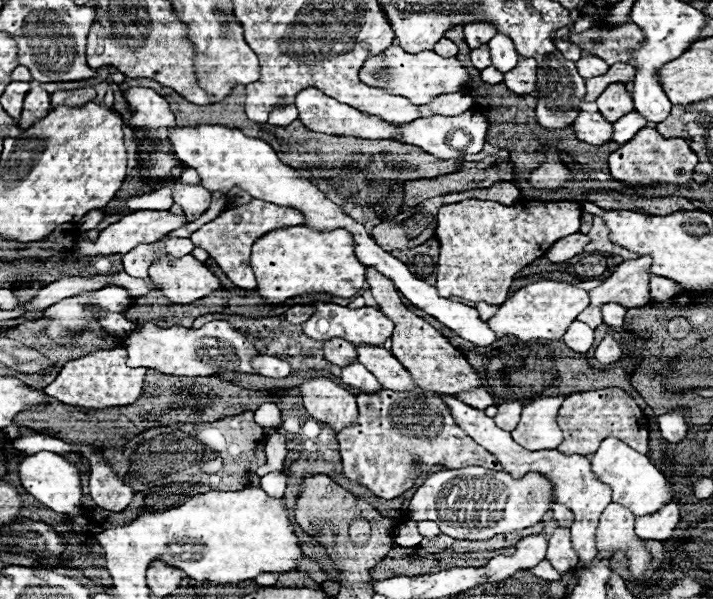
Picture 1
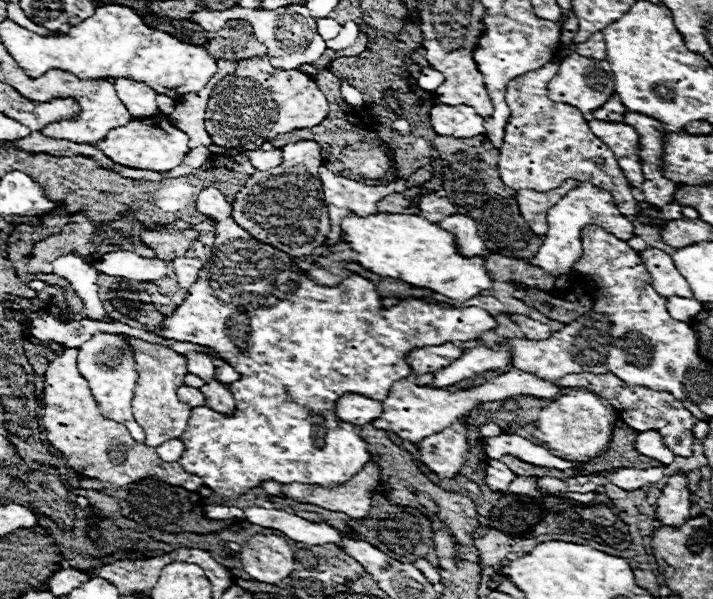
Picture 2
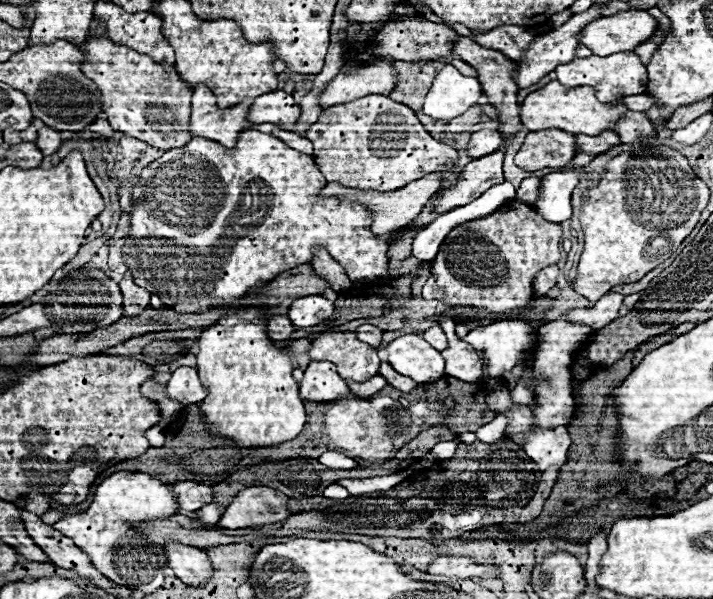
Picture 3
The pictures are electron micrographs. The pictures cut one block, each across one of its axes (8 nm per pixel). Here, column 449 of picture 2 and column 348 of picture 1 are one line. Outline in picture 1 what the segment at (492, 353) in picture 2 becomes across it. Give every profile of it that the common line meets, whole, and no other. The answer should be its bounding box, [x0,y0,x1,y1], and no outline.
[340,362,382,394]

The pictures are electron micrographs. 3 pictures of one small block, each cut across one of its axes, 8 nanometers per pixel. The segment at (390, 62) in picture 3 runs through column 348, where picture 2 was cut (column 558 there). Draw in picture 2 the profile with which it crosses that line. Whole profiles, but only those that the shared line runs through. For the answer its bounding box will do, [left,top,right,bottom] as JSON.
[548,52,614,114]

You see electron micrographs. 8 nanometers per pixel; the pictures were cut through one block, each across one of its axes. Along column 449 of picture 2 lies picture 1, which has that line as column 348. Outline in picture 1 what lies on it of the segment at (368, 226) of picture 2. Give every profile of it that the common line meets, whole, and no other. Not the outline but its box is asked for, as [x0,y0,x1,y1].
[250,226,366,304]

